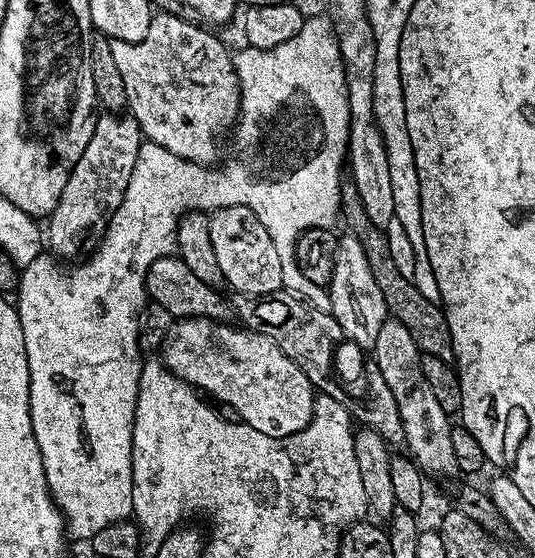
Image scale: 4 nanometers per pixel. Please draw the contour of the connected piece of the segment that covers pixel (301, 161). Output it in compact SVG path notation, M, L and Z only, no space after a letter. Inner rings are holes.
M325 16L325 18L312 18L309 17L305 21L304 26L293 36L290 40L286 40L282 44L278 44L274 48L269 50L253 50L251 48L243 48L244 50L235 51L234 61L236 63L236 75L240 81L240 108L234 119L234 130L236 126L236 147L232 150L232 159L229 160L225 166L221 164L201 164L198 162L191 162L186 160L182 156L174 156L174 152L170 152L166 148L162 148L158 144L149 142L147 140L141 141L138 148L138 160L134 160L134 172L130 176L130 184L126 188L124 193L124 199L120 201L119 206L112 212L112 217L108 220L108 229L104 231L104 237L100 240L100 245L95 250L91 251L73 270L67 270L64 265L61 264L55 257L41 256L35 258L29 266L23 267L20 271L20 285L18 287L18 295L20 294L20 302L18 301L18 309L20 311L20 323L22 324L22 332L26 336L26 360L30 364L30 420L32 421L32 427L34 428L34 436L38 440L38 448L42 452L42 460L44 461L44 471L46 472L46 480L48 481L48 490L52 493L52 498L56 502L56 506L60 509L61 514L64 516L64 525L67 533L72 534L76 538L84 538L84 540L90 540L98 532L102 532L102 528L106 528L110 524L115 522L123 522L133 517L132 512L132 417L136 411L136 397L138 396L138 388L140 387L140 372L142 369L142 349L139 344L140 329L142 327L142 315L145 313L146 303L149 301L148 291L146 289L146 283L148 281L148 272L152 269L154 260L159 258L169 257L177 249L176 244L176 229L180 223L181 218L189 212L215 212L217 210L225 210L231 206L245 206L250 208L253 212L260 217L262 224L268 230L273 232L279 232L284 230L288 226L288 238L289 243L295 244L300 238L300 234L307 230L313 230L314 228L332 228L335 227L335 222L338 222L340 218L340 188L342 185L342 179L340 179L340 169L345 169L346 159L348 157L348 129L350 128L350 108L348 107L348 84L344 77L344 61L340 55L340 43L336 40L336 32L334 29L334 22L331 17Z

